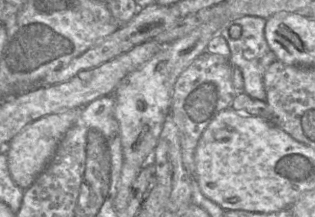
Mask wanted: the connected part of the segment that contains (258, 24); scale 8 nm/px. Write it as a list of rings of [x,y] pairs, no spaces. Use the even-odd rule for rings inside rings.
[[[244,16],[233,20],[219,33],[229,46],[231,64],[239,68],[243,75],[242,92],[260,101],[266,101],[263,76],[267,68],[277,60],[264,36],[266,20],[262,17]],[[233,25],[241,27],[238,39],[229,35],[229,29]]]

